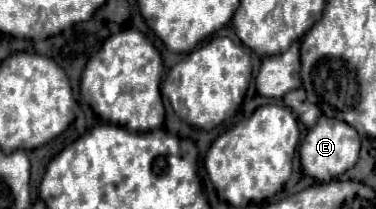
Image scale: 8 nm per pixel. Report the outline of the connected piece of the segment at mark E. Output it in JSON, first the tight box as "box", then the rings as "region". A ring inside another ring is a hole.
{"box":[299,115,360,183],"region":[[[322,115],[318,119],[318,123],[306,133],[306,137],[302,139],[299,147],[303,173],[314,177],[320,183],[328,183],[328,181],[336,179],[338,175],[346,173],[348,169],[352,169],[358,161],[358,153],[360,153],[358,131],[354,127],[350,127],[348,123],[344,123],[340,119],[330,119],[326,115]]]}

